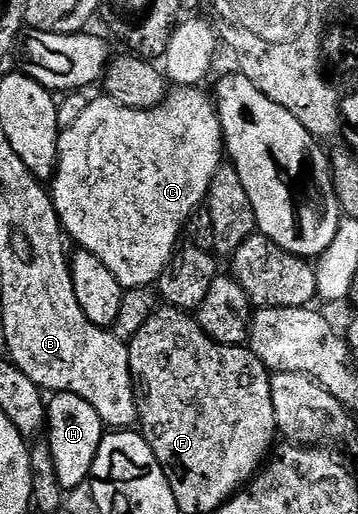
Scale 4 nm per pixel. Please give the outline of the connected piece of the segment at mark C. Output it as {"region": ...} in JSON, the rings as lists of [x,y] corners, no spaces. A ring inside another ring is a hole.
{"region":[[[199,86],[179,87],[169,90],[164,96],[164,102],[154,109],[143,111],[142,109],[126,109],[118,105],[114,100],[107,97],[93,98],[92,103],[74,125],[63,128],[60,132],[60,144],[58,145],[58,165],[56,173],[50,180],[50,194],[52,204],[60,218],[60,226],[64,228],[65,236],[76,242],[75,246],[81,251],[94,253],[110,273],[120,282],[120,286],[127,289],[130,287],[152,287],[159,280],[161,273],[166,269],[170,257],[175,253],[182,239],[184,223],[193,213],[201,210],[202,204],[207,200],[210,181],[214,181],[216,170],[225,162],[226,148],[224,134],[220,118],[216,112],[216,104],[213,96],[202,91]]]}

